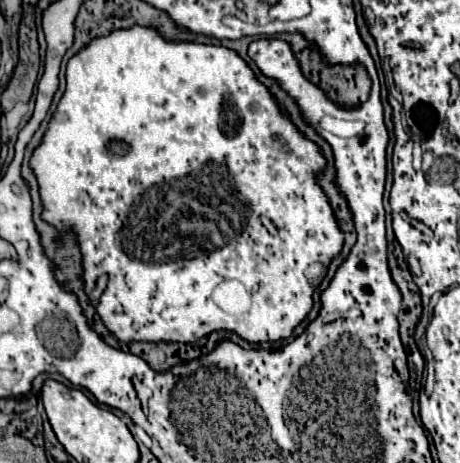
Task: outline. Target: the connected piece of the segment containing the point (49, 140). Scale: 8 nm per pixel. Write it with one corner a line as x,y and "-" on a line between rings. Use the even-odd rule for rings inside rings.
137,23
129,29
117,29
105,37
95,37
89,45
83,47
83,51
75,53
69,59
65,77
67,89
63,103
59,103
61,107
53,113
43,141
35,147
29,165
39,183
39,195
43,205
41,219
59,229
59,233
77,235
79,249
83,253
81,279
85,281
85,293
89,295
109,333
123,343
187,343
199,341
219,329
233,331
251,345
273,343
291,337
293,329
313,309
313,289
303,271
317,261
329,265
331,259
341,253
345,233
341,231
335,211
319,185
319,175
325,173
327,167
323,149
295,127
291,117
279,107
279,101
255,77
247,61
243,61
237,51
227,49
223,45
209,45
197,41
167,41
157,27
143,27
-
263,221
269,221
277,229
277,233
271,233
271,229
265,227
-
101,277
107,277
105,289
99,289
-
225,279
239,279
251,293
251,307
247,313
229,315
225,311
219,311
217,305
211,301
213,287

